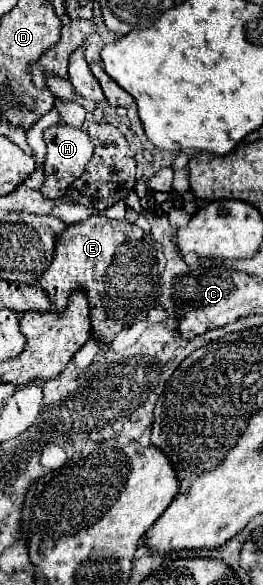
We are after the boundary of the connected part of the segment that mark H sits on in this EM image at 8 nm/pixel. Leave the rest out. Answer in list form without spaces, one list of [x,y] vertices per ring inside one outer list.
[[[69,124],[51,126],[51,128],[45,130],[43,136],[45,136],[45,144],[47,144],[47,156],[45,156],[45,164],[43,164],[45,182],[41,186],[41,194],[45,198],[57,200],[57,198],[61,198],[67,192],[69,184],[83,174],[87,162],[93,156],[93,144],[91,144],[91,138],[87,136],[85,130],[73,128]]]

